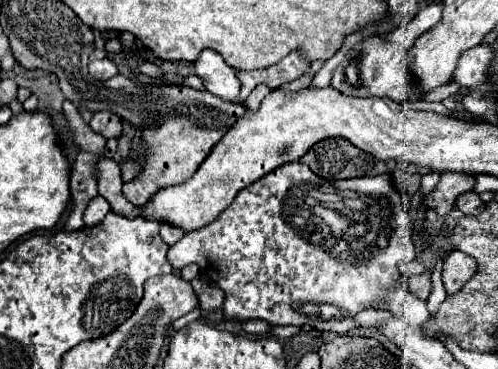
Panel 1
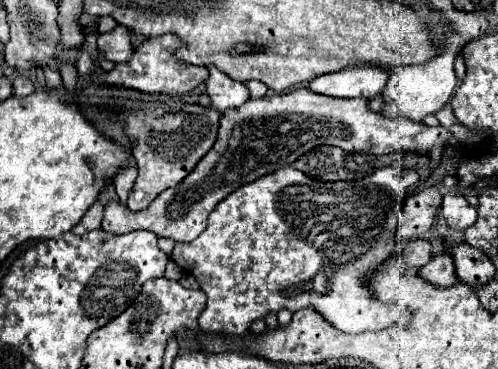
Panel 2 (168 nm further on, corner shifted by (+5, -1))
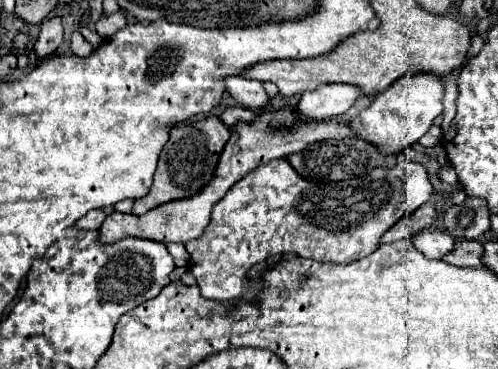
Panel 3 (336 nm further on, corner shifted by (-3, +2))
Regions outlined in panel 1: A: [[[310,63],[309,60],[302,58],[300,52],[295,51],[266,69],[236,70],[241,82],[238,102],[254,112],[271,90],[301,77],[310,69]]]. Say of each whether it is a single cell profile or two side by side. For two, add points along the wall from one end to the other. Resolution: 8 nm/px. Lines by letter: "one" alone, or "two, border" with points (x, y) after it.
A: two, border (272, 89), (267, 84), (260, 83), (246, 97), (244, 104)

